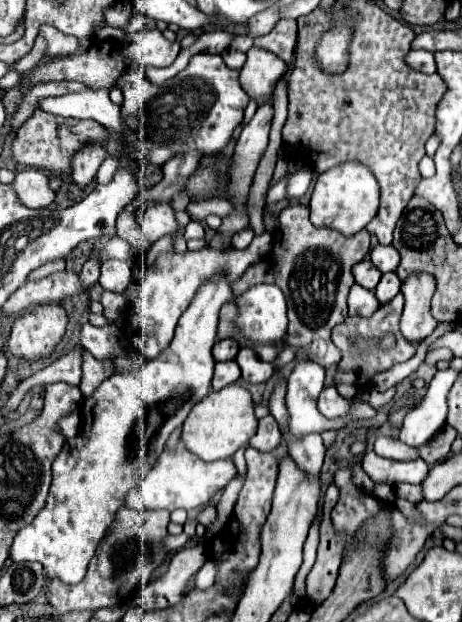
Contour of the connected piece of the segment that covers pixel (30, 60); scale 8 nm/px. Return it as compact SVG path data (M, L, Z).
M38 36L38 44L34 44L34 48L16 64L16 70L20 74L30 72L36 64L40 64L44 60L44 56L46 56L46 40L42 36Z

